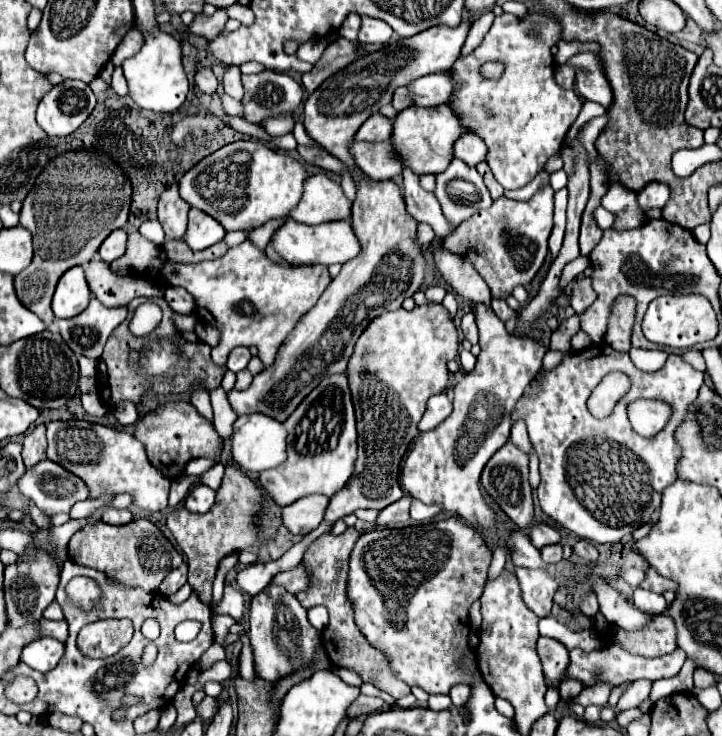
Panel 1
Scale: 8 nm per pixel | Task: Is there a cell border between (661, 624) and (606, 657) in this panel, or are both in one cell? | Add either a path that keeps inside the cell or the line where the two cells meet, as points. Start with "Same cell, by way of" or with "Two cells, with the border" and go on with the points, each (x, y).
Two cells, with the border (610, 635), (612, 641), (623, 647), (623, 650), (639, 656), (651, 658), (664, 656), (671, 654), (678, 647)

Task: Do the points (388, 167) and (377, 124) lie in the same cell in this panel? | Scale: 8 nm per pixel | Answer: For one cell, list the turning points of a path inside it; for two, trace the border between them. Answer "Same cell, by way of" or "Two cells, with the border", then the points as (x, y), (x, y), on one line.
Two cells, with the border (354, 141), (365, 141), (372, 143), (391, 141)

